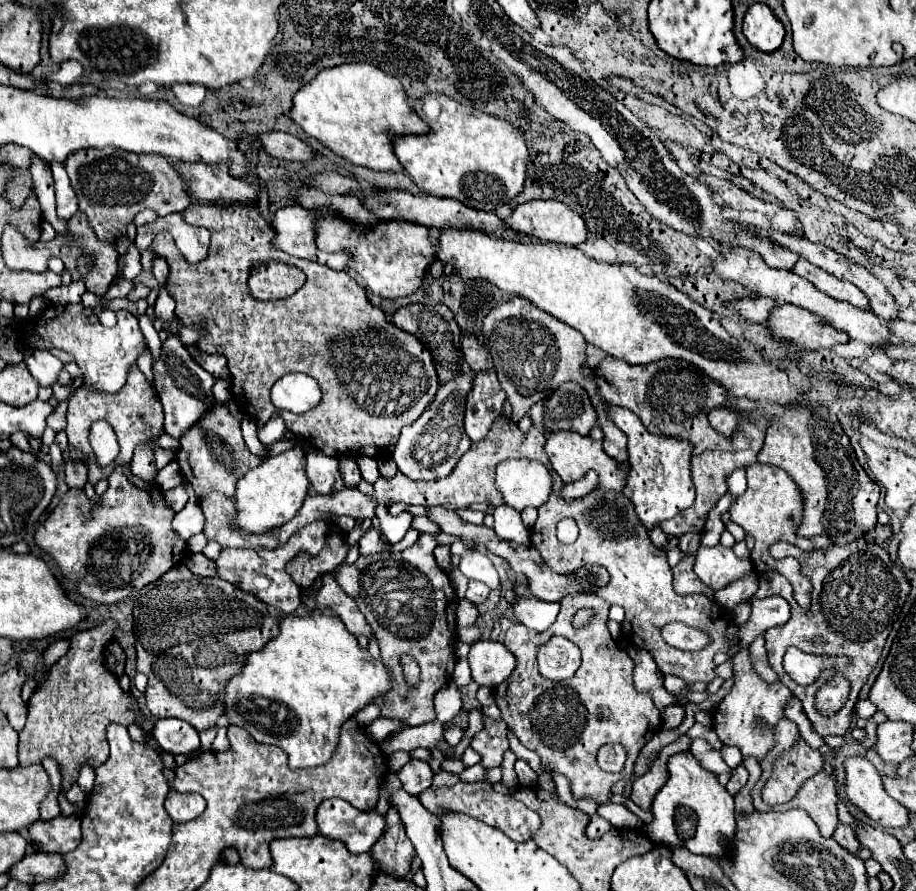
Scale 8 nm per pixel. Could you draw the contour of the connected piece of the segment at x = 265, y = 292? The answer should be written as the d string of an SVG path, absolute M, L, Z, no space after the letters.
M258 263L252 267L248 289L254 299L284 299L294 295L304 283L304 275L298 267L290 267L288 263Z

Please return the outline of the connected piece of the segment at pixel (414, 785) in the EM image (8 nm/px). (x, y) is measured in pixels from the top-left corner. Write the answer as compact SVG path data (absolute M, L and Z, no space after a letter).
M410 759L402 769L392 773L400 779L402 789L410 791L410 795L420 795L424 789L428 789L432 785L432 775L434 775L428 763L414 759Z

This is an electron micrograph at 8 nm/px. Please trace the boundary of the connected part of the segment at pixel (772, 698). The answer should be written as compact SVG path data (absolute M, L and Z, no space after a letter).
M740 649L734 655L734 687L732 691L722 699L718 709L714 711L714 729L724 745L734 745L742 751L742 757L754 757L758 763L768 755L768 751L774 749L774 727L784 717L784 705L792 697L790 689L782 683L768 685L764 683L752 669L748 651Z

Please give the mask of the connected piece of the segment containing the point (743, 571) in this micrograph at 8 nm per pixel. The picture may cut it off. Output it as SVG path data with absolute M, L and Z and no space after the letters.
M722 545L700 547L694 561L694 573L706 583L712 591L720 591L730 583L748 577L754 571L750 559L740 559L732 549Z

